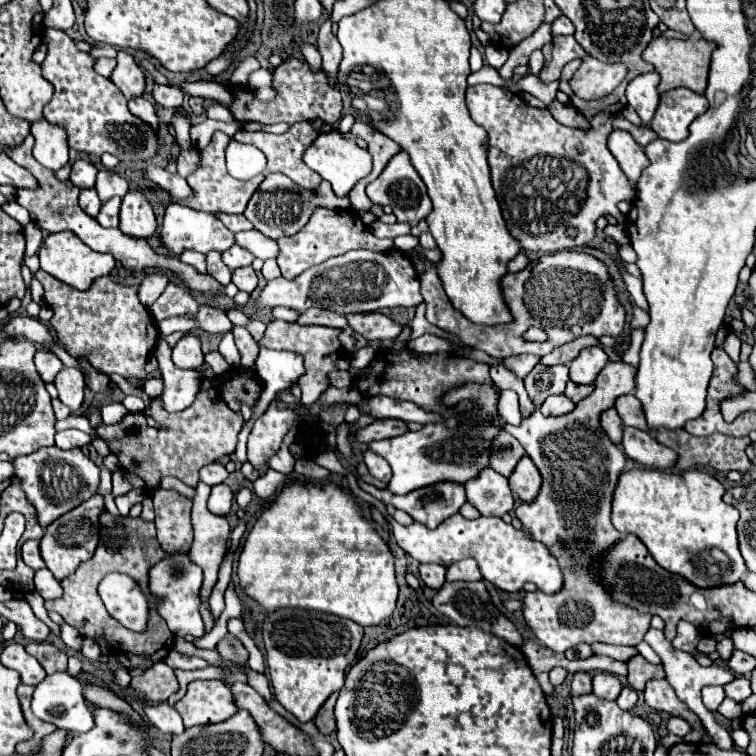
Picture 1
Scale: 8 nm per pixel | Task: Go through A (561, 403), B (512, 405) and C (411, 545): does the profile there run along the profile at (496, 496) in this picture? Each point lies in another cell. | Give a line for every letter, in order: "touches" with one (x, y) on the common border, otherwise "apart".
A: apart
B: apart
C: touches (491, 515)

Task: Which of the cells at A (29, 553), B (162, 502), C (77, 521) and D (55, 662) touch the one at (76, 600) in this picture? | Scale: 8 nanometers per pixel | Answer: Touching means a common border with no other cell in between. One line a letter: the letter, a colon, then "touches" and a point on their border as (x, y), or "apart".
A: apart
B: touches (157, 538)
C: touches (93, 552)
D: apart

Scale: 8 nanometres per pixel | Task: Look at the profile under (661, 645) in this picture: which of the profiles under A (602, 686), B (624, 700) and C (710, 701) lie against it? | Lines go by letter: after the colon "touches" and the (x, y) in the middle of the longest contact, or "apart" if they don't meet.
A: apart
B: apart
C: touches (701, 696)

